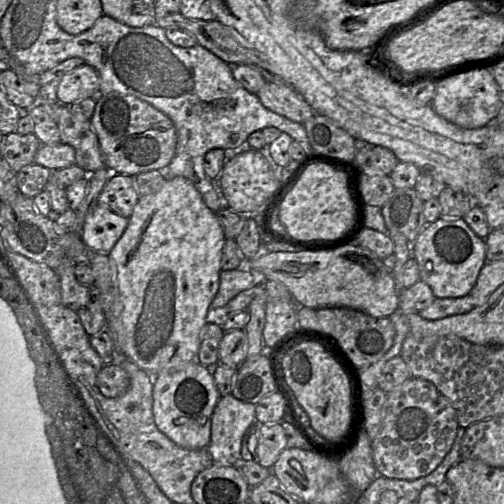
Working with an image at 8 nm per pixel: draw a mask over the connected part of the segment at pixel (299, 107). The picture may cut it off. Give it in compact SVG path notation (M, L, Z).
M266 81L256 96L264 107L294 122L303 124L316 114L299 93L284 83Z

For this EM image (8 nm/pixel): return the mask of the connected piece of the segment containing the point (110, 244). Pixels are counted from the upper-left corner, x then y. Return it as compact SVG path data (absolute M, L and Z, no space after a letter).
M97 202L86 214L80 227L80 237L91 250L109 254L121 238L129 218L111 211L106 204Z

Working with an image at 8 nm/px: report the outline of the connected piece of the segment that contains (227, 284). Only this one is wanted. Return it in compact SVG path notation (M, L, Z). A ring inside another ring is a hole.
M246 265L237 269L222 271L220 273L219 290L212 301L211 308L226 306L236 295L259 285L265 280L267 279L259 277Z

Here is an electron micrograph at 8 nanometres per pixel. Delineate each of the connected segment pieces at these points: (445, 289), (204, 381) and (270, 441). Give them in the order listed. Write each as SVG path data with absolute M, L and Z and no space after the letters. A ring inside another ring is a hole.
M439 218L426 225L412 246L412 257L419 267L420 281L426 283L436 298L458 298L468 295L486 264L486 245L461 218L446 220ZM431 261L433 270L427 271L425 264Z
M190 362L165 369L153 376L152 410L155 425L179 447L206 449L211 435L211 416L220 397L211 368Z
M282 423L258 425L255 462L271 469L281 452L286 449L286 442Z

